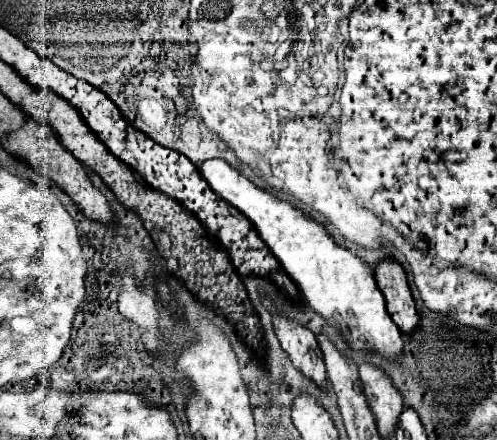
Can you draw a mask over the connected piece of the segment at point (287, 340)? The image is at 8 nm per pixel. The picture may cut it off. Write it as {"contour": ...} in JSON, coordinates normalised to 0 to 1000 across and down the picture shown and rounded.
{"contour":[[[549,720],[549,739],[557,748],[565,789],[586,811],[590,830],[630,861],[646,889],[658,889],[658,848],[634,761],[622,748],[565,720]]]}

